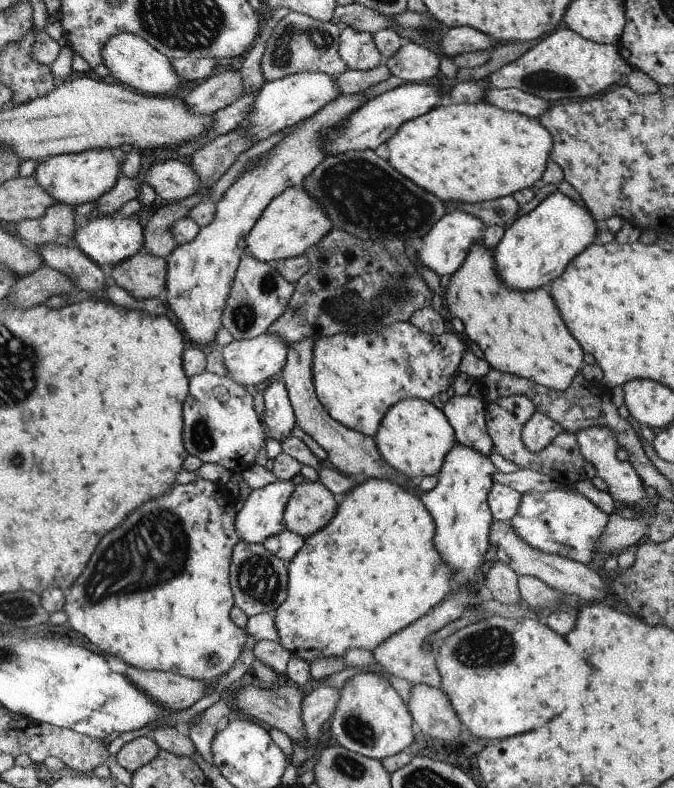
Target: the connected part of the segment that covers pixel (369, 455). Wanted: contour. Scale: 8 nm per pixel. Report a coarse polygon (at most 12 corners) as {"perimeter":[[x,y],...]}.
{"perimeter":[[313,340],[290,344],[280,376],[296,425],[352,478],[400,485],[374,438],[326,412],[311,371]]}

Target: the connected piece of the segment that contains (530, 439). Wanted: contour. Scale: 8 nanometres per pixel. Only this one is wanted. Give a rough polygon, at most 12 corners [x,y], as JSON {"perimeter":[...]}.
{"perimeter":[[536,411],[521,437],[529,451],[548,447],[563,428]]}

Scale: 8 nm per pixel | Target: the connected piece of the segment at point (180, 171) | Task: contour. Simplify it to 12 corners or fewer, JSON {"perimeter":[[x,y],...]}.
{"perimeter":[[177,157],[160,158],[144,182],[160,198],[179,201],[203,189]]}

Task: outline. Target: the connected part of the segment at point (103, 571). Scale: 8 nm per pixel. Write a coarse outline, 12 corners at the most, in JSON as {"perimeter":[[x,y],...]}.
{"perimeter":[[174,484],[100,542],[70,626],[130,667],[227,674],[239,502]]}

